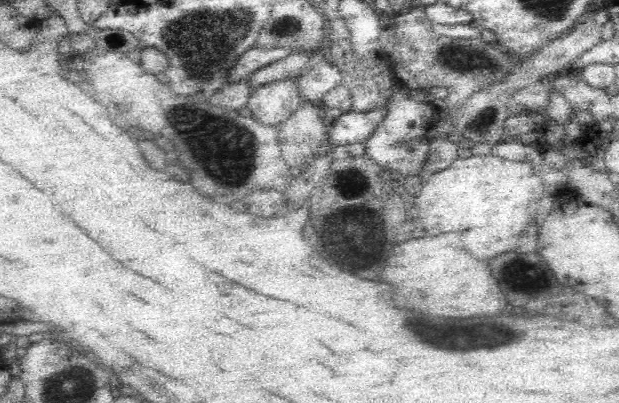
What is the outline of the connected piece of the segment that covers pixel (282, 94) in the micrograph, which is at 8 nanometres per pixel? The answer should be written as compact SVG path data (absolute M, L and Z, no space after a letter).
M287 75L252 89L245 112L258 121L277 126L303 103L299 89L300 76Z

